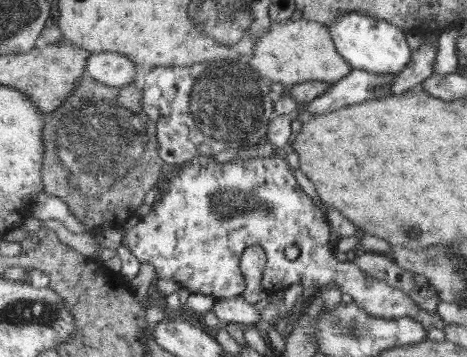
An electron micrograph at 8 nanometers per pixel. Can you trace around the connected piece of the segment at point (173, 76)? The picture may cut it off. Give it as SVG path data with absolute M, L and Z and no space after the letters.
M206 64L192 66L159 66L147 71L143 87L143 110L157 127L161 146L161 157L167 164L184 165L202 155L222 152L222 142L208 138L190 116L190 92L196 78L206 70Z

